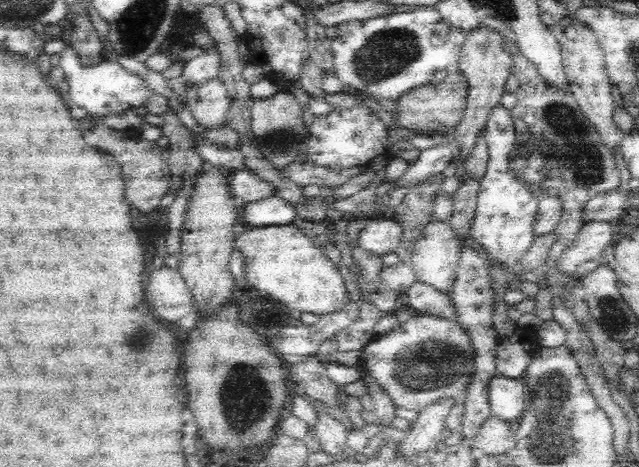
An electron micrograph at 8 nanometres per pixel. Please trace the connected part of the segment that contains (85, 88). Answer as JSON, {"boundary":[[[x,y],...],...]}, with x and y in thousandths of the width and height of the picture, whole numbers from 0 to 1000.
{"boundary":[[[105,99],[86,126],[86,135],[100,150],[110,214],[125,231],[135,231],[147,253],[203,236],[221,240],[224,218],[241,201],[221,165],[197,152],[182,126],[161,128],[150,141],[128,141],[121,111],[111,99]]]}

